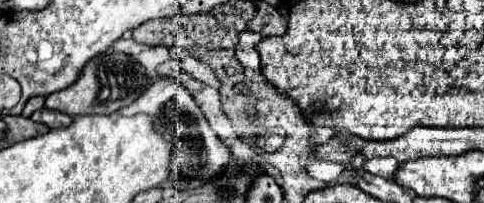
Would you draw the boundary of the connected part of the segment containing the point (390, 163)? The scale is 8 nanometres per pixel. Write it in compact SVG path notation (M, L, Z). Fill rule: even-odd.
M376 157L376 159L366 161L366 173L374 173L374 175L390 179L394 171L398 169L398 165L400 163L394 157Z

